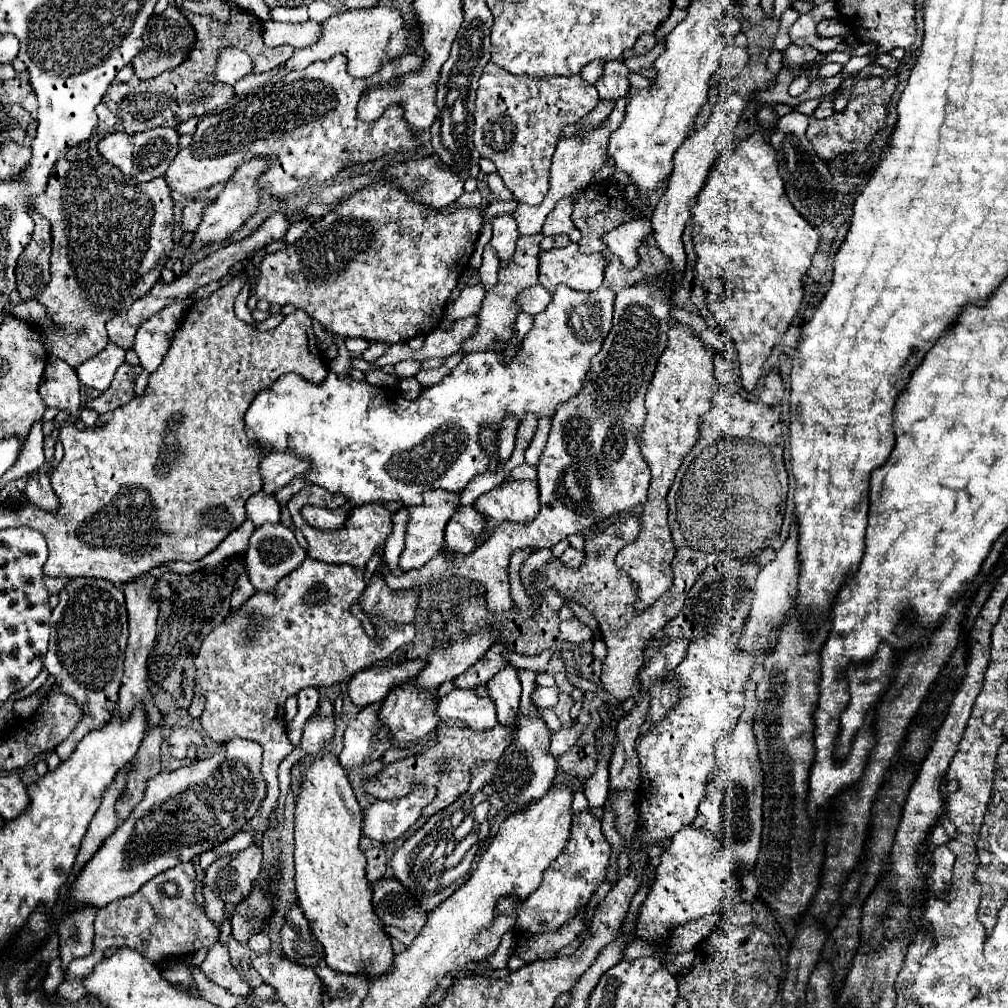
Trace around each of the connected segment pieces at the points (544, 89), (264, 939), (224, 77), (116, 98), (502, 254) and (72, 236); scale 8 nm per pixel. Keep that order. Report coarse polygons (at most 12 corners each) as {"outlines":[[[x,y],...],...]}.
{"outlines":[[[488,63],[474,145],[518,203],[540,205],[562,127],[598,105],[580,75]],[[266,933],[250,937],[248,945],[256,955],[270,951]],[[236,47],[220,49],[216,59],[216,81],[234,85],[254,65]],[[116,83],[108,89],[108,99],[120,103],[128,93],[128,83]],[[512,213],[492,217],[490,243],[510,261],[520,235]],[[56,161],[36,295],[78,367],[160,279],[176,225],[162,177]]]}

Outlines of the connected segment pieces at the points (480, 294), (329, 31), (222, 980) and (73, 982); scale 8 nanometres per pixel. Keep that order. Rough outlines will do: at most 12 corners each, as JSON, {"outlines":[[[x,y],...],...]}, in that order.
{"outlines":[[[468,285],[450,305],[454,319],[472,317],[484,301],[484,287]],[[394,7],[352,9],[322,23],[320,41],[282,65],[302,71],[342,53],[370,77],[408,53]],[[216,943],[200,971],[232,995],[250,985],[230,965],[228,949]],[[180,863],[98,911],[94,951],[68,965],[58,997],[108,949],[156,967],[210,949],[218,925],[196,903],[196,871]]]}

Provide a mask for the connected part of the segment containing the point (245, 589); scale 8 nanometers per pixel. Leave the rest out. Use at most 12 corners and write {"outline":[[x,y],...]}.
{"outline":[[246,569],[234,581],[232,609],[254,595]]}

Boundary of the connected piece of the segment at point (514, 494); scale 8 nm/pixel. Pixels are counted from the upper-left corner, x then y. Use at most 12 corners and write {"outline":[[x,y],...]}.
{"outline":[[538,483],[498,485],[474,503],[486,517],[480,541],[504,523],[538,513]]}

